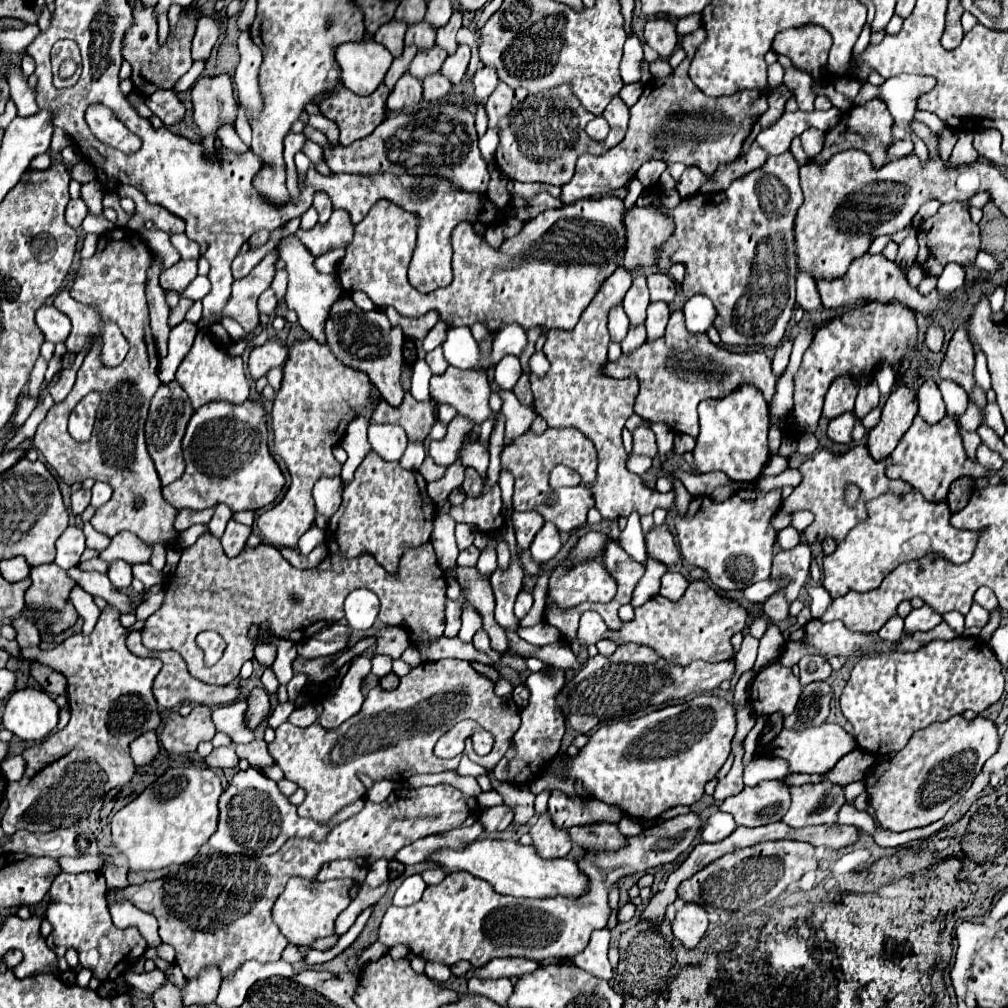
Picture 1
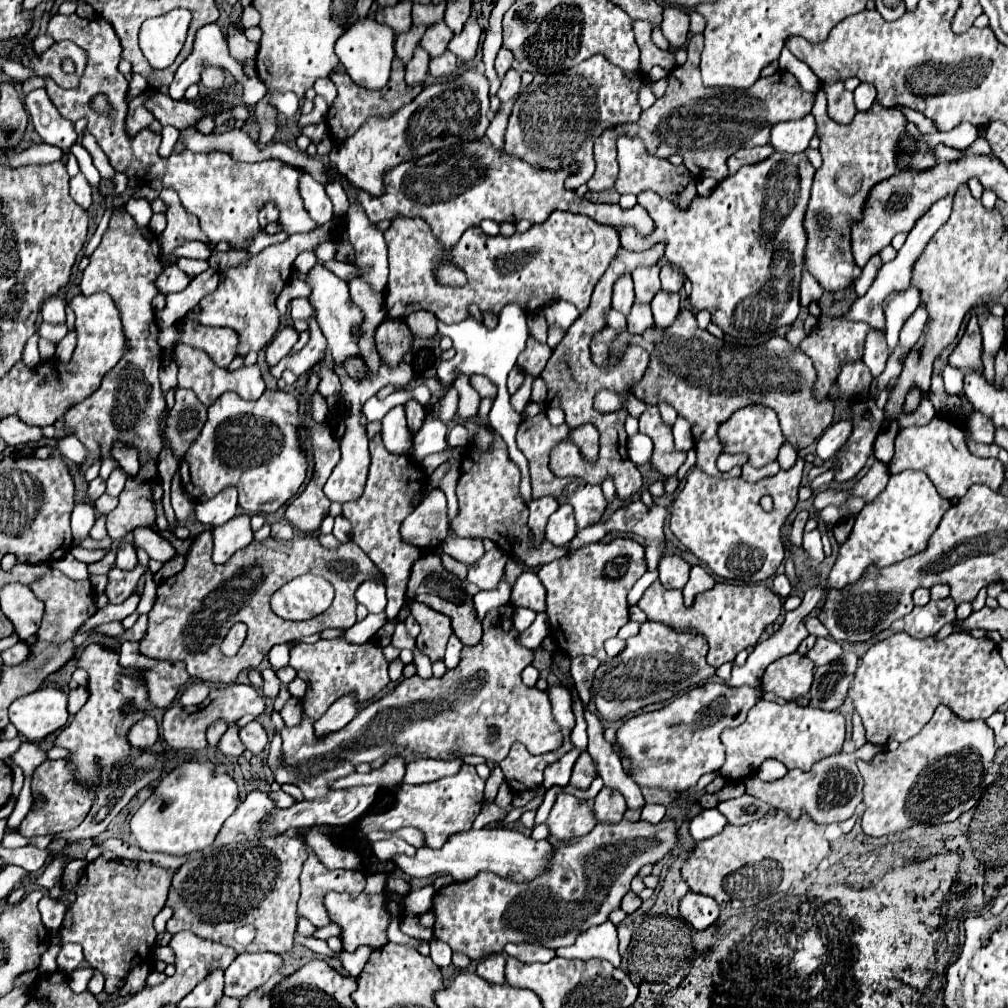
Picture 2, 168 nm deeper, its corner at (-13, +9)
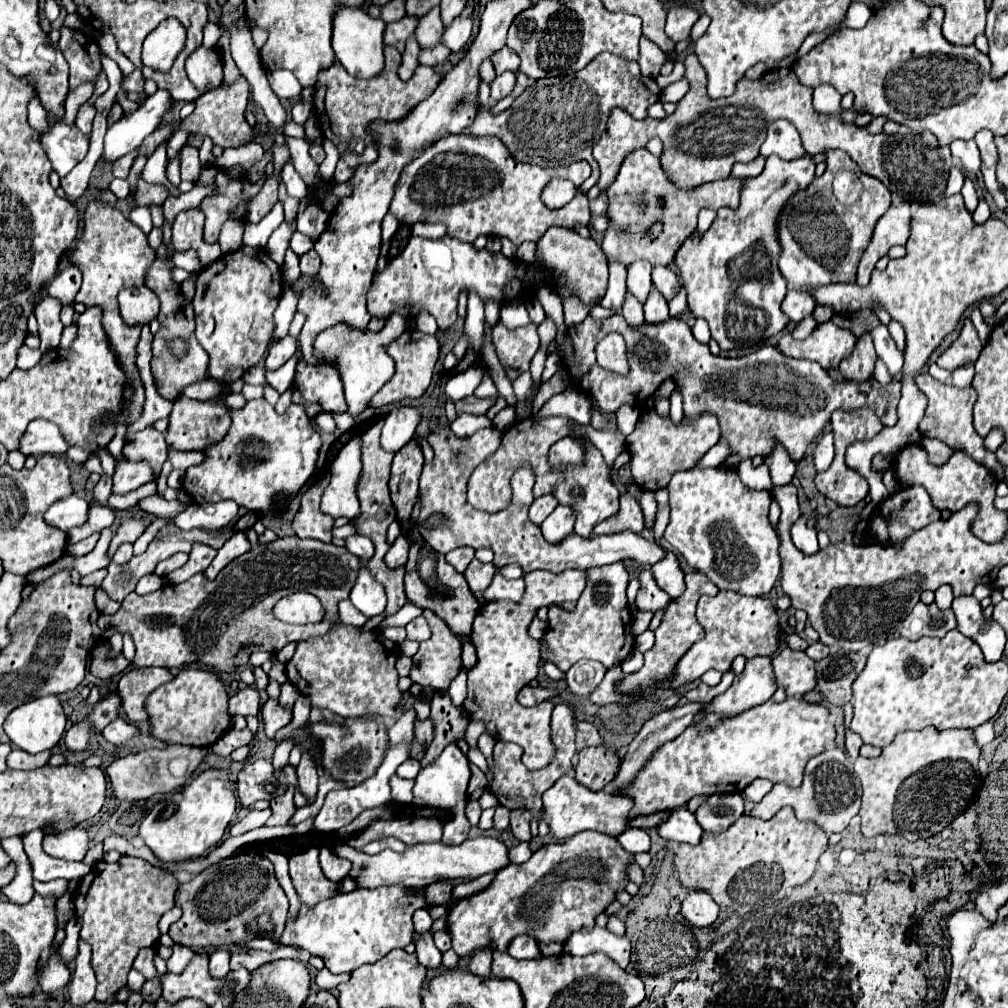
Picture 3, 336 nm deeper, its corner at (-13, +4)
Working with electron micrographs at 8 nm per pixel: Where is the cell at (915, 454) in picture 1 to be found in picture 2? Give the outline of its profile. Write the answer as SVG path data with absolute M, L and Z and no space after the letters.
M933 418L927 426L901 430L895 440L895 456L888 467L891 474L903 470L923 470L943 498L961 498L977 482L987 484L991 490L999 492L1003 482L1003 464L995 458L977 458L971 454L965 444L963 430L941 418Z

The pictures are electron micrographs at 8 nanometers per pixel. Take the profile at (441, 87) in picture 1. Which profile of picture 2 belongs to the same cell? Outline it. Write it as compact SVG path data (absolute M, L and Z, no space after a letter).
M449 50L443 52L443 54L437 56L437 58L431 58L431 62L429 62L429 74L431 74L433 78L447 78L447 76L451 76L455 70L457 70L457 58L455 58L455 54L451 54Z

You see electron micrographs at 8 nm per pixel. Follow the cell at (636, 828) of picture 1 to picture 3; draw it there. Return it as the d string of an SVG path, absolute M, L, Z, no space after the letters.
M563 775L563 779L559 779L559 783L555 783L549 791L543 793L545 817L551 827L551 833L557 839L567 839L567 837L577 835L579 831L587 831L587 829L617 837L627 829L633 807L635 807L635 801L629 795L617 797L617 795L611 795L605 791L595 793L595 791L579 785L575 781L575 777L571 777L571 775Z

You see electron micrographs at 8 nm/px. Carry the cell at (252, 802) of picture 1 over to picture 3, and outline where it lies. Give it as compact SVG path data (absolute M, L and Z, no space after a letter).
M399 745L387 751L381 767L377 769L377 773L369 779L365 779L363 783L349 787L349 789L337 789L337 791L329 791L325 797L324 804L319 811L319 815L313 819L313 829L315 831L323 831L323 833L331 833L331 831L339 831L341 827L349 825L357 815L361 815L365 809L373 809L373 807L383 807L387 803L391 803L391 787L389 787L389 779L391 775L395 775L395 769L409 759L407 747Z

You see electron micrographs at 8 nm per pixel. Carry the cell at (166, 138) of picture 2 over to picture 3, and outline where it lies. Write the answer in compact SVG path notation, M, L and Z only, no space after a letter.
M161 143L147 159L147 165L143 169L143 179L153 185L165 185L170 195L179 195L179 190L174 188L167 179L167 143Z

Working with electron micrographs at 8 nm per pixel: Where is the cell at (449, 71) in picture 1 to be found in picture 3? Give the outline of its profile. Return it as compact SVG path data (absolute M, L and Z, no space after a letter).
M457 17L449 27L445 27L443 33L443 45L447 45L453 53L459 53L465 49L473 35L473 21L471 17Z

